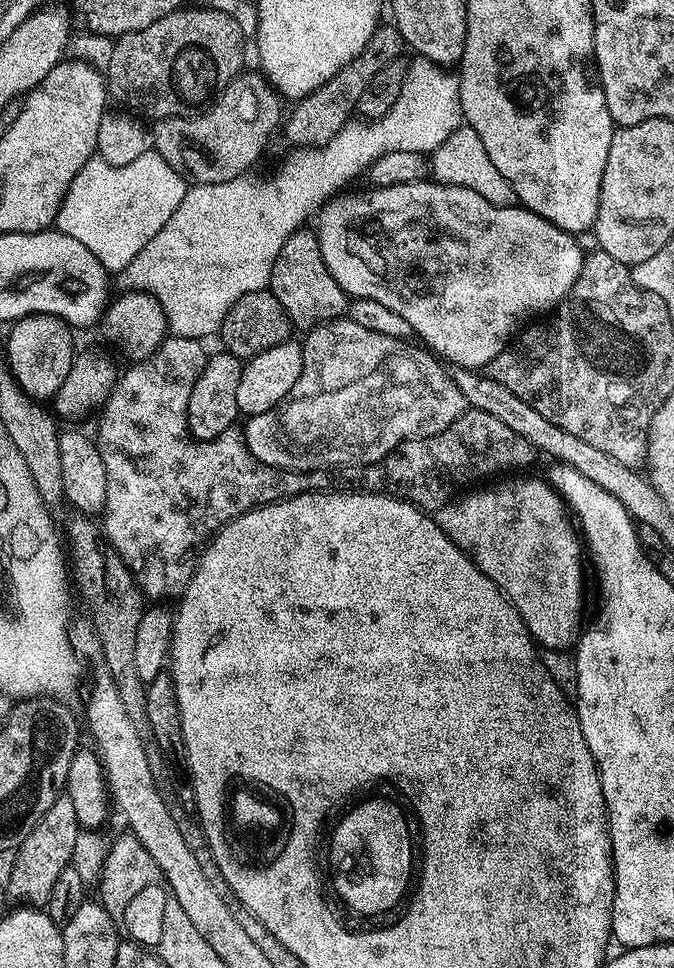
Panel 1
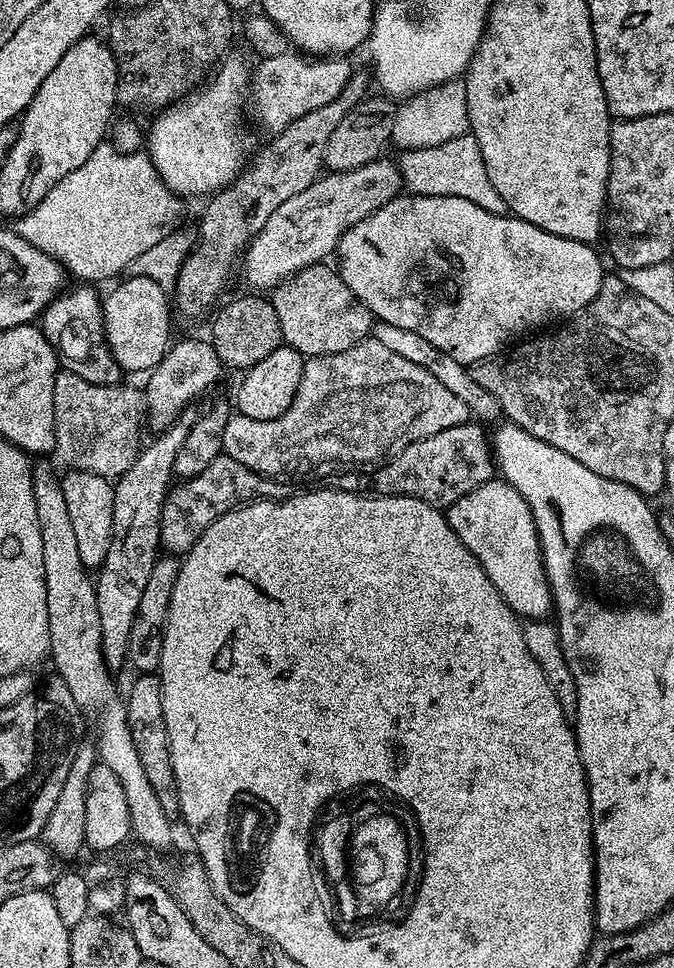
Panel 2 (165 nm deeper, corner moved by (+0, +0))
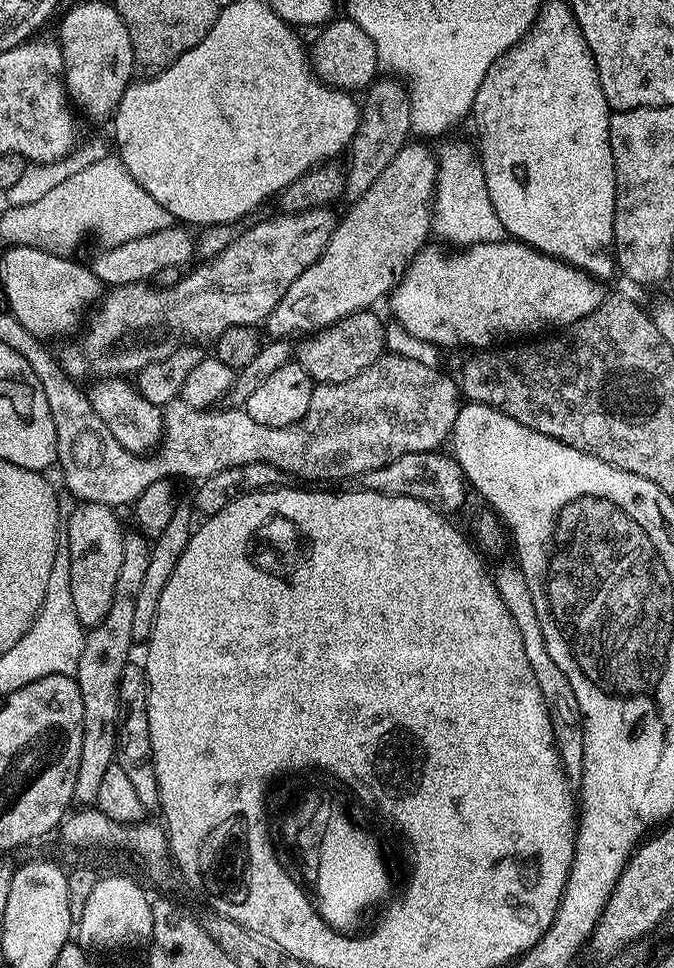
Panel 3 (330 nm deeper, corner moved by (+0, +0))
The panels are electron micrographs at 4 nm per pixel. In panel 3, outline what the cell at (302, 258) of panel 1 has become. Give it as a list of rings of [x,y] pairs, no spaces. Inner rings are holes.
[[[372,310],[355,312],[301,339],[304,341],[294,352],[295,363],[301,364],[316,384],[337,384],[362,374],[366,366],[386,352],[386,327],[374,313]]]

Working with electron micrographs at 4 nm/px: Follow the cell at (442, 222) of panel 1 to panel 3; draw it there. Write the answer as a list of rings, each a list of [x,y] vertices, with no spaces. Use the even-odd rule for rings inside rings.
[[[505,238],[489,244],[469,244],[463,250],[452,251],[456,252],[431,246],[421,248],[390,293],[392,312],[401,324],[397,325],[407,335],[424,340],[429,346],[441,344],[444,348],[456,348],[465,344],[472,348],[468,350],[484,350],[497,343],[496,336],[500,340],[507,336],[528,338],[531,332],[540,332],[543,328],[563,330],[598,310],[606,299],[606,291],[600,285],[603,283],[597,277],[572,263],[521,244],[519,240]]]

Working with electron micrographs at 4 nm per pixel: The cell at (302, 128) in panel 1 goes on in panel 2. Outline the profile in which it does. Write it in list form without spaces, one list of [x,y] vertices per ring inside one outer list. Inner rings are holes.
[[[360,70],[353,71],[334,102],[326,102],[326,106],[302,114],[302,118],[286,126],[286,130],[275,133],[269,139],[272,141],[268,148],[261,150],[260,157],[253,164],[251,161],[227,188],[209,199],[212,201],[205,206],[204,217],[200,220],[200,249],[189,251],[174,285],[175,291],[180,291],[181,306],[190,315],[200,314],[211,306],[212,296],[218,295],[228,280],[228,263],[247,249],[252,237],[270,222],[270,214],[274,214],[282,202],[294,198],[294,194],[302,194],[302,190],[318,179],[324,168],[326,144],[338,130],[342,118],[365,99],[367,88],[367,78]]]

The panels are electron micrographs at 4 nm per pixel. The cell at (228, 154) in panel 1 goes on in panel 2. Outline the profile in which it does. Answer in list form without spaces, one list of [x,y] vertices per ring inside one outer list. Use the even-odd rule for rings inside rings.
[[[292,50],[274,58],[261,59],[250,76],[253,118],[268,134],[275,134],[286,130],[286,126],[302,118],[302,114],[310,114],[310,110],[318,110],[318,106],[334,102],[352,77],[354,65],[348,60],[351,59],[340,54],[309,58]]]

